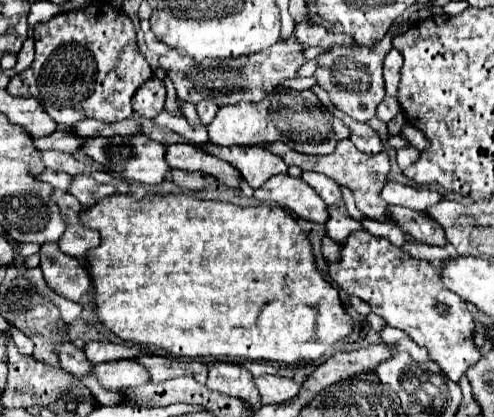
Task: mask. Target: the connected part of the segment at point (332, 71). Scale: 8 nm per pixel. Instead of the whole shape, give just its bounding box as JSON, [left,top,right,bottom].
[314,35,392,123]

